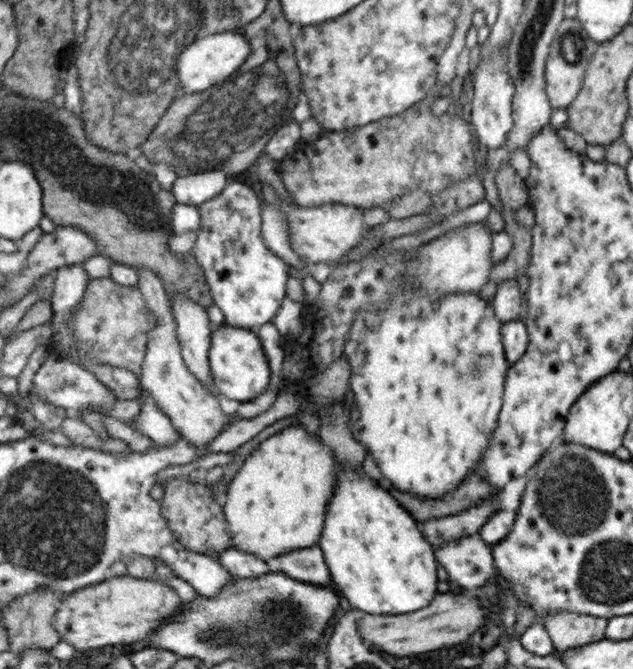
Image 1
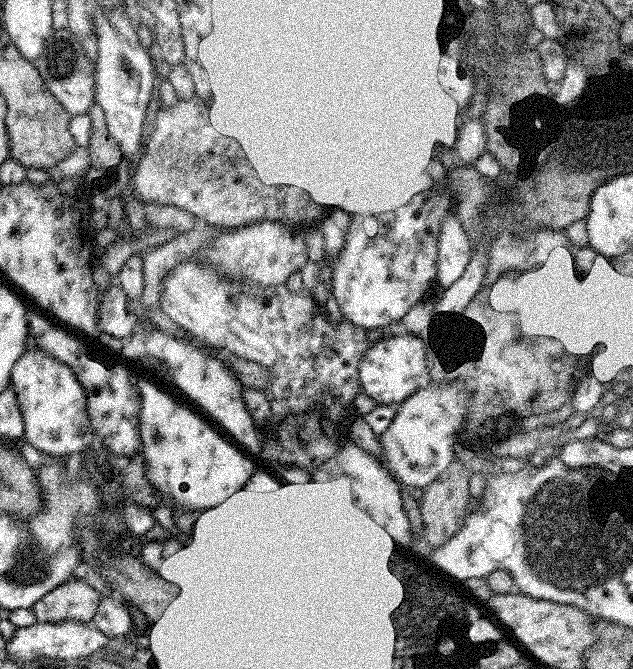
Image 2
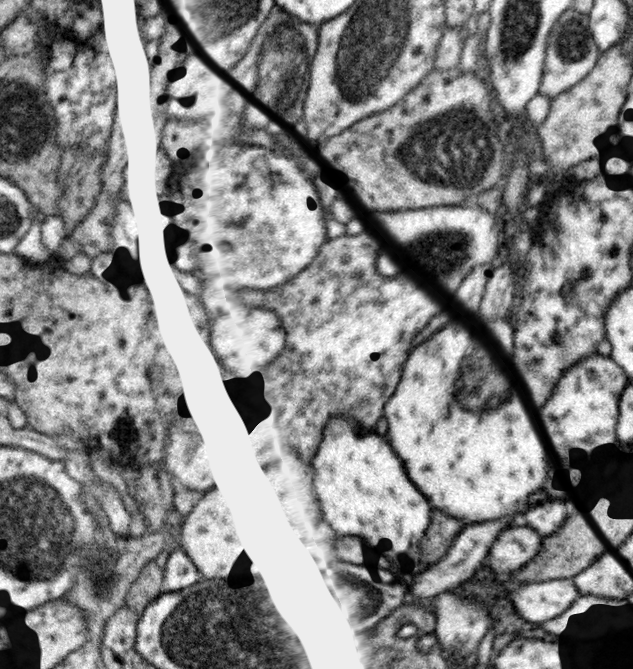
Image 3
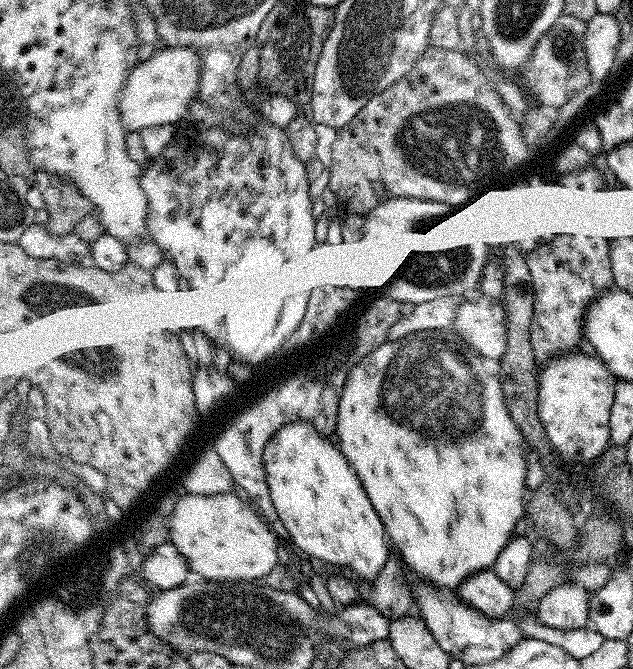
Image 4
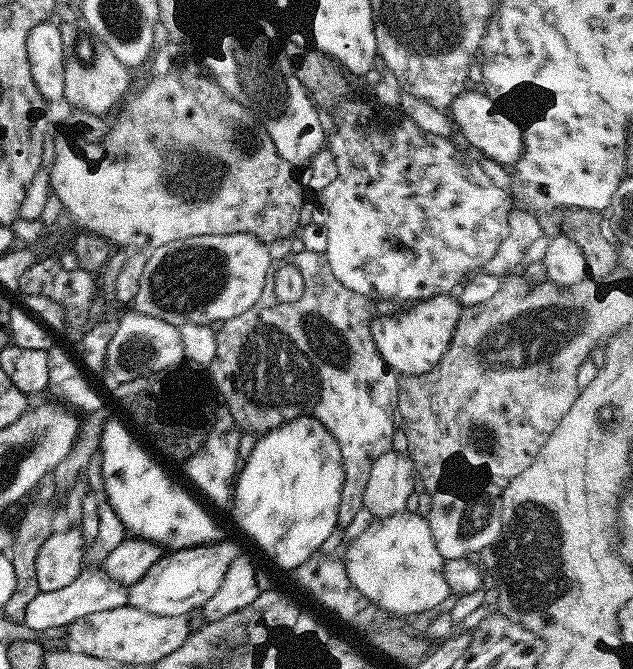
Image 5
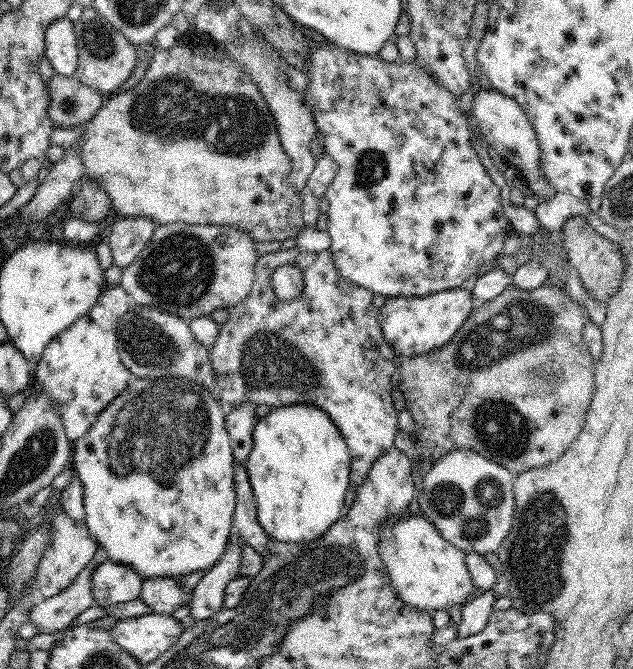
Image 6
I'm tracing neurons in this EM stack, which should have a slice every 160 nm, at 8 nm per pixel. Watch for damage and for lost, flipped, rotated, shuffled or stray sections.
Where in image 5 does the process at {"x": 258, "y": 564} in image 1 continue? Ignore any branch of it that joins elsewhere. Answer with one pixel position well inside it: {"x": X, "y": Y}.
{"x": 463, "y": 578}

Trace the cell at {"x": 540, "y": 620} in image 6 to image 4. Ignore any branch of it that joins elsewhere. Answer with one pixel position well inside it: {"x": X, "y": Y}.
{"x": 136, "y": 665}

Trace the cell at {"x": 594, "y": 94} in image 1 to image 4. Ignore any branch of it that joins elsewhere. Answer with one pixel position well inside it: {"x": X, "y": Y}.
{"x": 366, "y": 153}

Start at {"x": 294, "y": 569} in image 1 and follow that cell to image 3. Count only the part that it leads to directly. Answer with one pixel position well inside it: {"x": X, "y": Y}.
{"x": 348, "y": 549}

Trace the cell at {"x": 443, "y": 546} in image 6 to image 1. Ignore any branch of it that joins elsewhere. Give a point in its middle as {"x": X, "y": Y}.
{"x": 276, "y": 504}

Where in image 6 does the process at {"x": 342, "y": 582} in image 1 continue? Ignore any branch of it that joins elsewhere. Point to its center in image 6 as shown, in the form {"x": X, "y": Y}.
{"x": 299, "y": 467}

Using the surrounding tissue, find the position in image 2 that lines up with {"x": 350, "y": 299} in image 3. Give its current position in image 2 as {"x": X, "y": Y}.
{"x": 303, "y": 339}

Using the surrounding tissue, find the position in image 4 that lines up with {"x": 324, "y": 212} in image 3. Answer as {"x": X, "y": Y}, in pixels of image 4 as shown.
{"x": 308, "y": 228}

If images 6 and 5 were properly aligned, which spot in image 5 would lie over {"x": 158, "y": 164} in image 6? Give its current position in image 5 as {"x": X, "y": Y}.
{"x": 161, "y": 187}

